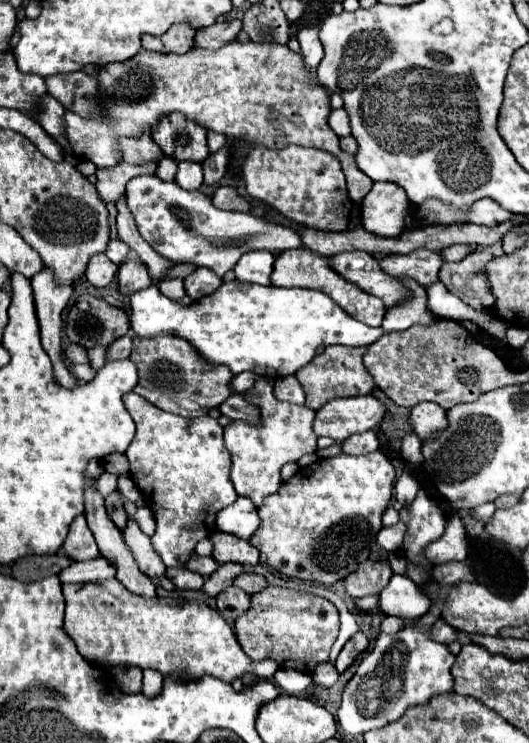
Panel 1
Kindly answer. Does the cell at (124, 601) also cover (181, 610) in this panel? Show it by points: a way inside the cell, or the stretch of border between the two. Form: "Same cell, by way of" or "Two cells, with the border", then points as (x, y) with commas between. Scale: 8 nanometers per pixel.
Same cell, by way of (152, 613)

